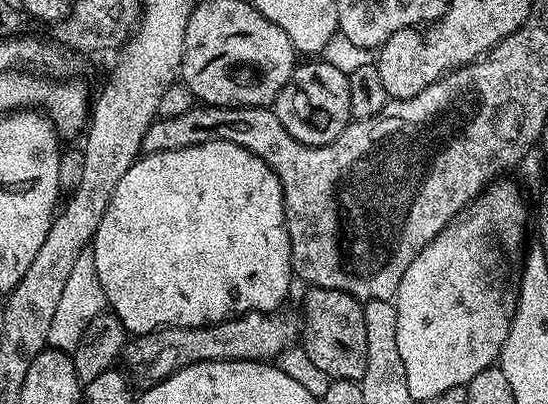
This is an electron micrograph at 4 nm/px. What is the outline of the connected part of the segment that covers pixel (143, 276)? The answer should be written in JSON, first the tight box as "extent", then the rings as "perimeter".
{"extent":[91,139,294,337],"perimeter":[[[222,139],[196,143],[183,149],[145,153],[138,157],[131,169],[123,173],[119,185],[115,185],[115,193],[111,193],[103,221],[99,221],[99,229],[93,235],[91,250],[95,257],[95,273],[99,273],[99,285],[103,285],[108,310],[119,317],[126,332],[133,337],[146,335],[161,327],[212,327],[214,323],[226,323],[228,319],[246,315],[248,311],[276,312],[277,306],[289,295],[289,279],[294,278],[279,177],[255,153]]]}

